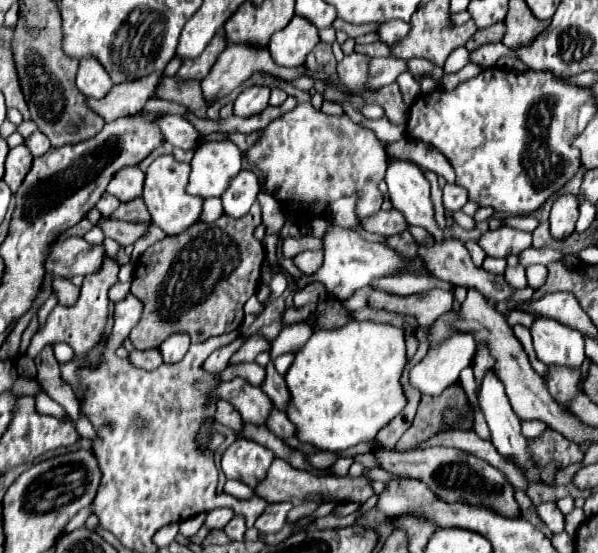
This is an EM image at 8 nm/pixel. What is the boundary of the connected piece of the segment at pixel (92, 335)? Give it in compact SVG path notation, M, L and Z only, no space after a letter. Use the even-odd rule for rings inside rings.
M105 258L103 268L95 276L87 276L83 280L81 296L79 296L79 300L73 306L63 308L61 304L57 304L53 308L53 312L47 316L43 328L39 328L39 332L33 336L27 356L35 358L45 344L53 344L53 342L65 342L65 344L69 344L73 348L73 352L79 354L79 356L83 356L91 348L95 348L101 342L101 334L103 334L105 320L107 320L107 306L109 306L107 290L117 282L117 272L119 272L119 264L113 262L111 258Z

